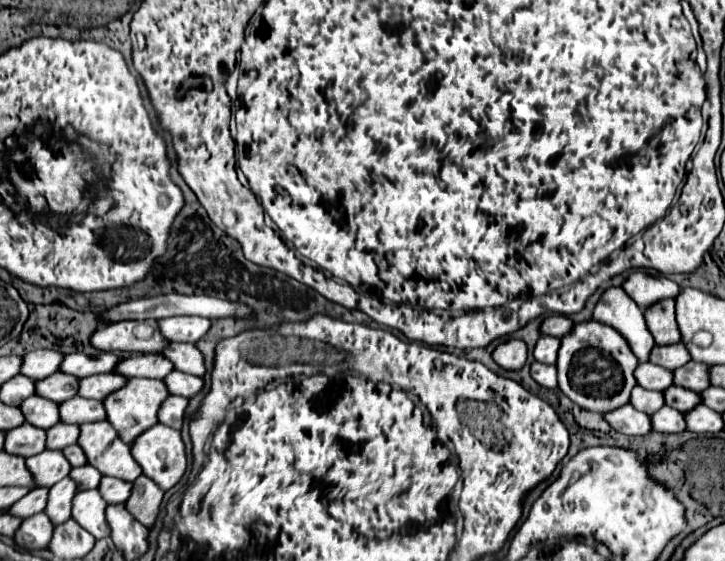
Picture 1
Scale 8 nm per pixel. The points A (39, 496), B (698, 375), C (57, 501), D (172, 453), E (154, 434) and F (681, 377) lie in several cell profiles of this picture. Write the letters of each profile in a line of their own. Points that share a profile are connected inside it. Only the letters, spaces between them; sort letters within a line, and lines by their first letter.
A
B F
C
D E

